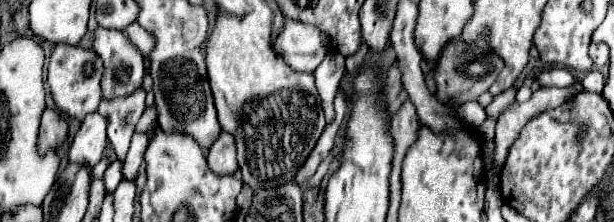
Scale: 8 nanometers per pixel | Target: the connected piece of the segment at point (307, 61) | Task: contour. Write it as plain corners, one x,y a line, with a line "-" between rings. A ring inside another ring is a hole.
286,19
280,37
274,41
276,53
296,71
314,71
326,57
326,45
322,43
322,31
314,25
304,25
296,19

